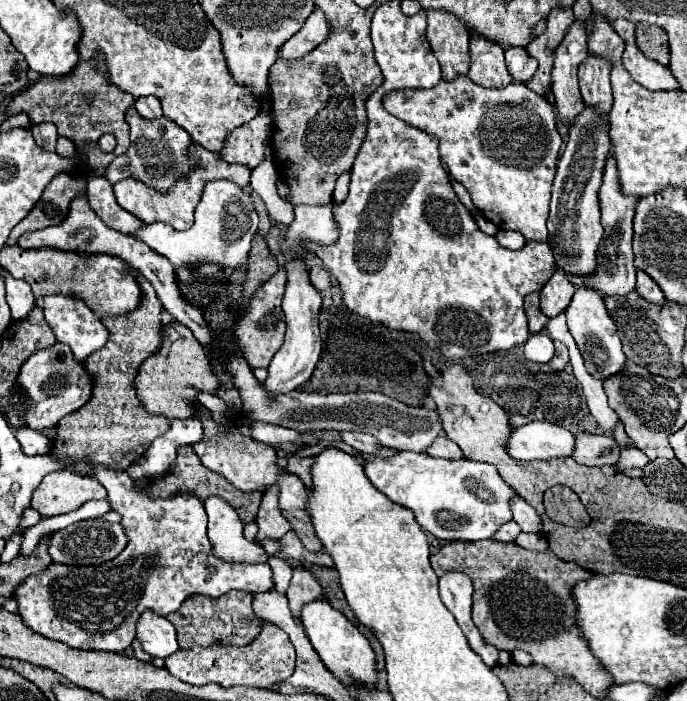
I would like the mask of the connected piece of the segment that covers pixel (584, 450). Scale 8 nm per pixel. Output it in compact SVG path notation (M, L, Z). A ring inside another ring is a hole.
M578 434L572 458L584 466L606 466L616 464L620 456L620 448L612 436L594 436L594 434Z

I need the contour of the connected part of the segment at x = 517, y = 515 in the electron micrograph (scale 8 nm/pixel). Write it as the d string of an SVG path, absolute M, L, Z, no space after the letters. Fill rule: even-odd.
M518 496L512 500L512 514L514 522L522 528L522 532L534 532L534 534L542 532L542 518L528 502L524 502L524 498Z

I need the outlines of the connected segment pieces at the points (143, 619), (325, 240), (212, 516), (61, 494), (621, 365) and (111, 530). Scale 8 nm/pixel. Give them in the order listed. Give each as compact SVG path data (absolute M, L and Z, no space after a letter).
M146 610L140 616L136 630L138 630L138 640L142 642L142 648L154 658L165 659L178 648L174 626L166 618L160 618L150 610Z
M330 202L328 206L294 206L294 222L288 226L286 232L286 244L292 250L302 250L306 256L306 250L302 246L302 238L312 240L316 244L328 246L338 238L338 228L332 216L336 202Z
M206 498L208 538L214 554L228 562L266 562L268 554L258 542L248 542L242 536L242 522L236 510L224 498Z
M62 470L44 476L40 486L34 490L32 508L36 508L42 516L58 516L98 498L106 498L106 490L96 478Z
M586 286L578 288L570 306L568 306L568 310L566 310L566 318L568 318L570 334L574 336L578 348L582 352L586 370L594 378L604 380L604 378L610 378L610 376L614 376L614 374L618 374L620 370L626 368L626 356L622 352L618 332L614 328L612 318L608 316L608 312L604 308L604 300L602 300L602 294L598 290L592 290L592 288L586 288Z
M102 518L96 520L84 520L76 522L64 530L58 530L50 540L50 556L54 562L60 564L104 564L108 560L114 560L128 544L128 538L124 534L124 528L120 524L104 522Z

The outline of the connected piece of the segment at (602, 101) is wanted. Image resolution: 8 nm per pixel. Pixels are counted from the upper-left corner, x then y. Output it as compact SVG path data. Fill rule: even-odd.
M588 56L578 68L578 78L584 106L596 110L602 118L606 118L612 110L610 64L602 58Z

